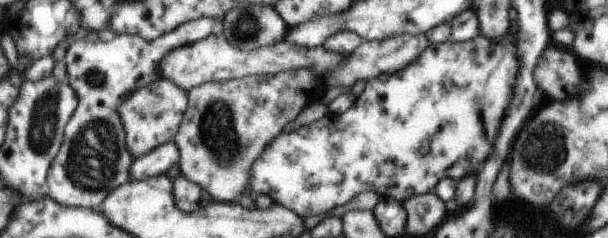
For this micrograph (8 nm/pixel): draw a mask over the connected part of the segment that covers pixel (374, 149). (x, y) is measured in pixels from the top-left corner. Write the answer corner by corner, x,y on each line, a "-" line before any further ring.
479,34
471,41
463,43
445,42
442,44
429,44
429,47
416,59
411,62
406,68
400,72
392,73
384,77
373,78
365,84
365,90
356,98
354,106
342,114
330,113
324,118
315,121
308,126
303,126
296,132
285,132
280,135
267,148
265,155
254,165
253,172
253,194
254,200
262,196
273,197
276,204
285,205
288,208
297,212
301,217
309,218
312,216
319,216
320,214
327,214
330,210
338,206
344,206
350,202
355,196
366,191
375,192
380,198
394,199
397,201
407,201
410,197
420,196
435,190
437,182
441,178
453,178
459,180
465,174
471,174
477,170
477,166
491,156
493,152
493,140
499,132
501,120
505,116
505,110
511,102
511,94
513,94
513,84
515,84
515,76
517,76
517,64
519,58
515,54
515,44
511,40
513,34
509,34
507,38
497,41
491,41
490,38
483,37

